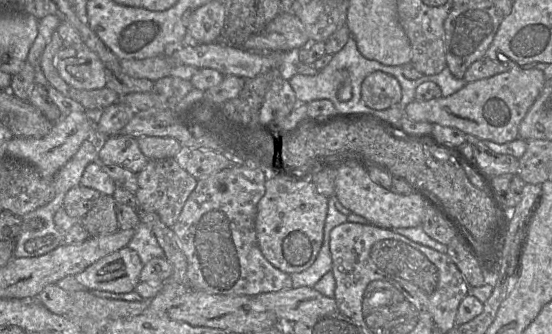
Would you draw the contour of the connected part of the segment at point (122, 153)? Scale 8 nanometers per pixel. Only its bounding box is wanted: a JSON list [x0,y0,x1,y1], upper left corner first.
[97,135,149,174]

